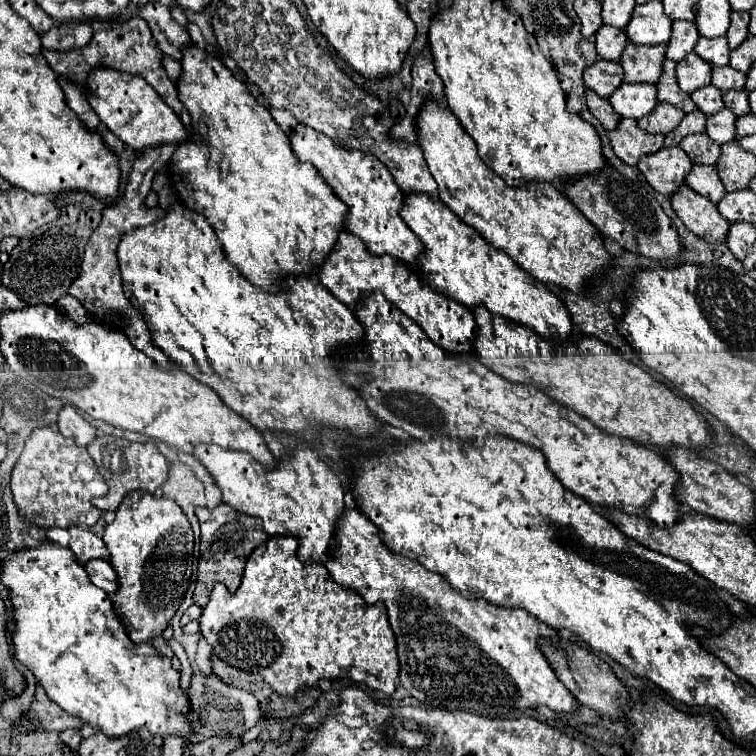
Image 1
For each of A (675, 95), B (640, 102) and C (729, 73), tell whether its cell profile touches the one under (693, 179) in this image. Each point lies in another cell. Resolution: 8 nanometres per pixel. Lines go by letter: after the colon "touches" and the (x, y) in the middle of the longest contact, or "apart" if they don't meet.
A: apart
B: apart
C: apart

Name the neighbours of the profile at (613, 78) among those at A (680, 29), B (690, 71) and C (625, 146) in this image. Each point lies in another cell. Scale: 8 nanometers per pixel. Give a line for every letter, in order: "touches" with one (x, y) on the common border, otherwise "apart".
A: apart
B: apart
C: apart

